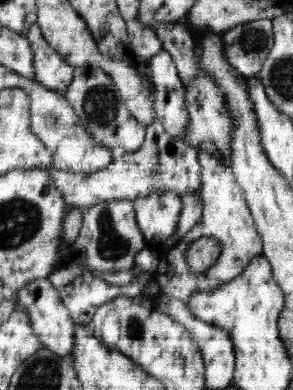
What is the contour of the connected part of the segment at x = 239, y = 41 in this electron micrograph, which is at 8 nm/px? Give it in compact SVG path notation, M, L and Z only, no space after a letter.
M251 20L222 35L222 51L228 65L247 78L257 76L274 44L272 20Z

